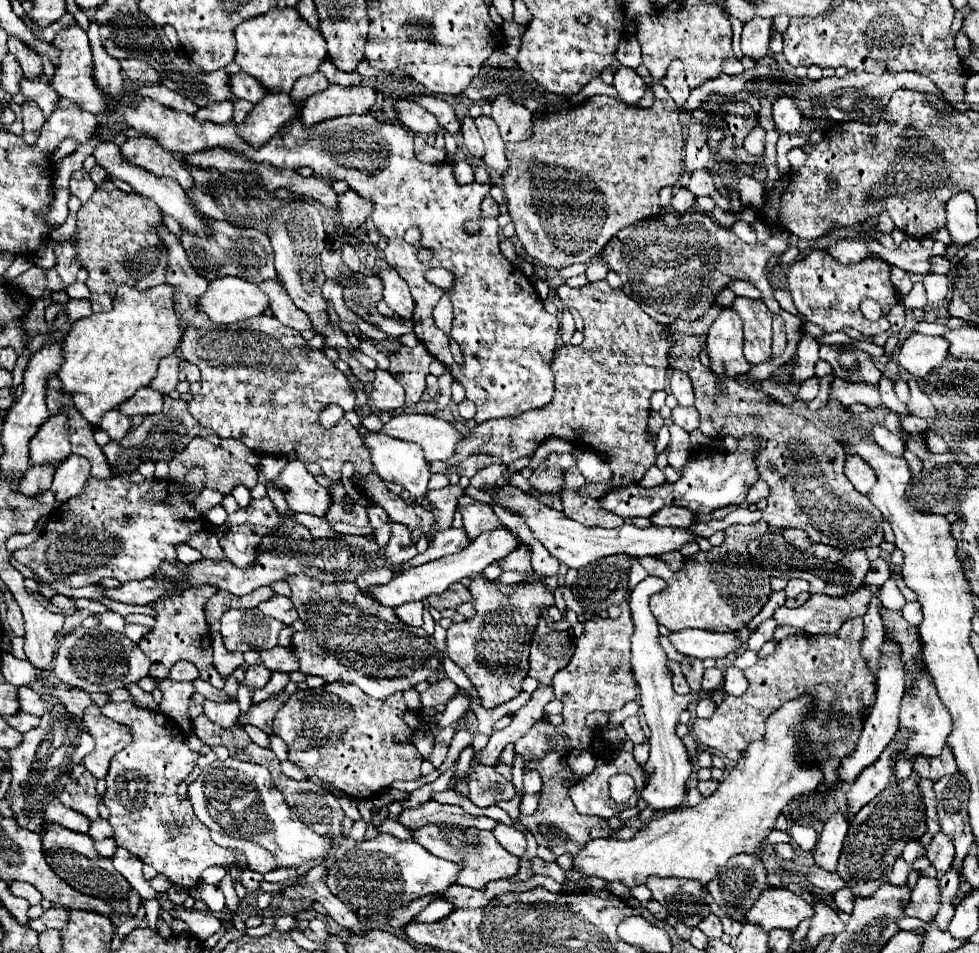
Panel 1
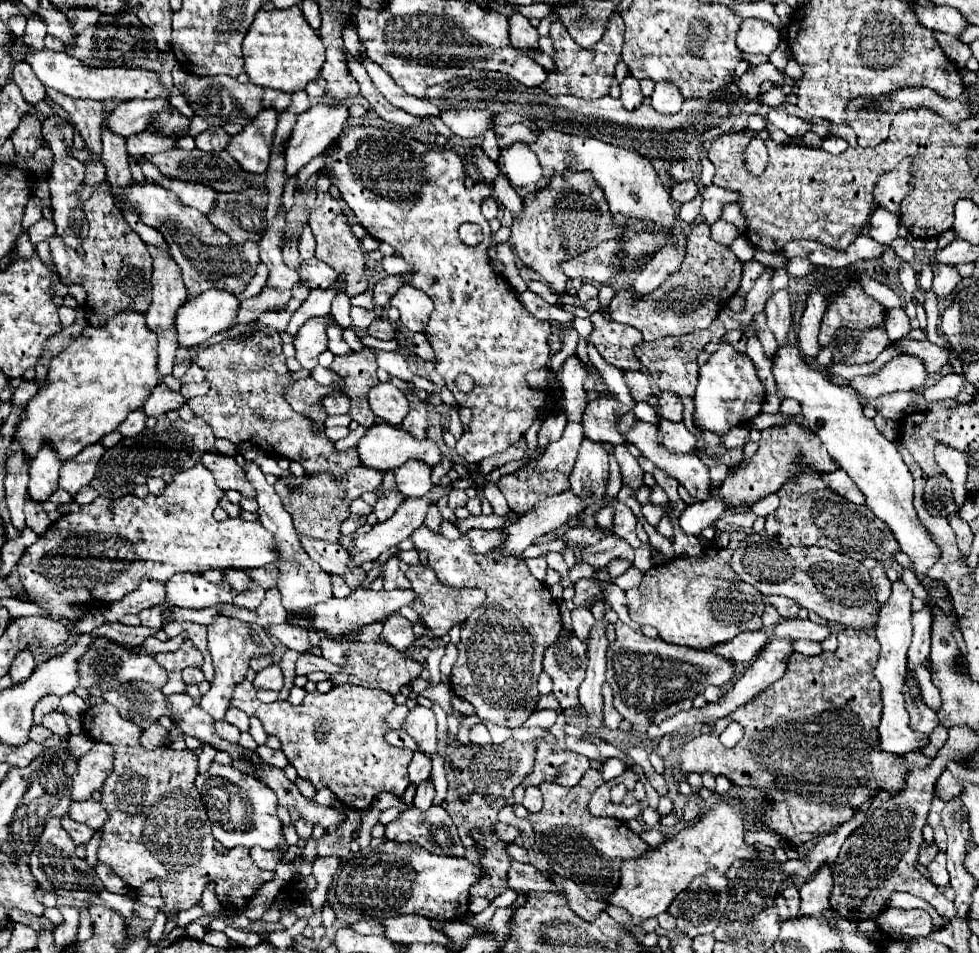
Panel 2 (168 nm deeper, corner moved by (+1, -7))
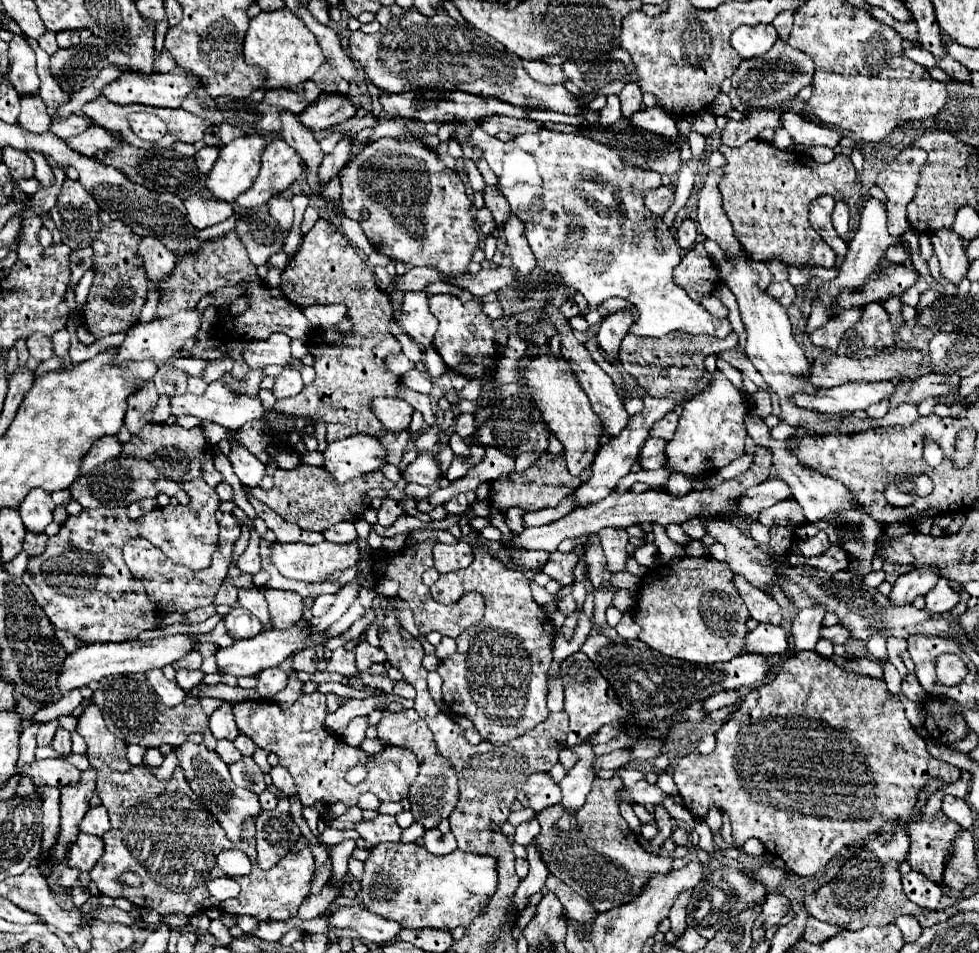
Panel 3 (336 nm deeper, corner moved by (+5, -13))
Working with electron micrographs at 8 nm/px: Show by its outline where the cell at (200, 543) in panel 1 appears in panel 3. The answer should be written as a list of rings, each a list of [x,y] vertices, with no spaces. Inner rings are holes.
[[[240,589],[238,591],[238,601],[240,601],[240,607],[244,607],[246,611],[250,611],[254,617],[258,617],[258,621],[264,627],[270,625],[268,605],[266,605],[264,595],[258,589]]]

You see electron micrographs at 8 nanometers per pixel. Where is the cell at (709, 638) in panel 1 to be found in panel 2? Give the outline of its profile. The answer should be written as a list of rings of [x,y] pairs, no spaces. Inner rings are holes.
[[[748,631],[748,633],[740,633],[736,635],[732,641],[728,643],[720,643],[720,645],[712,645],[708,651],[712,651],[714,655],[720,655],[728,661],[734,663],[748,663],[756,657],[756,653],[770,641],[768,633],[764,631]]]

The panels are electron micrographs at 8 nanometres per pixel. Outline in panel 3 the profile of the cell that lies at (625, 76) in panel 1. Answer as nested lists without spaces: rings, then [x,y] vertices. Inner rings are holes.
[[[628,83],[622,91],[620,91],[620,101],[622,101],[622,115],[630,117],[632,113],[640,111],[642,107],[642,91],[636,83]]]

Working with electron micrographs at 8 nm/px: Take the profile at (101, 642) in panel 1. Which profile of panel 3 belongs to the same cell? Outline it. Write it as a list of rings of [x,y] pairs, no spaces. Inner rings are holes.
[[[154,669],[152,673],[146,673],[148,681],[152,683],[152,687],[156,689],[156,693],[160,695],[162,703],[166,707],[176,707],[186,699],[186,691],[182,687],[178,687],[174,681],[168,681],[160,669]]]

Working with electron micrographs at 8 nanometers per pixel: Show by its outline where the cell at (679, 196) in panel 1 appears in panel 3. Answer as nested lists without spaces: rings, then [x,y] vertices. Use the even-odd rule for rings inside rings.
[[[616,311],[614,315],[602,319],[600,323],[600,331],[598,331],[598,347],[610,357],[610,359],[618,359],[618,349],[620,343],[624,339],[624,335],[628,333],[630,325],[634,323],[630,311]]]

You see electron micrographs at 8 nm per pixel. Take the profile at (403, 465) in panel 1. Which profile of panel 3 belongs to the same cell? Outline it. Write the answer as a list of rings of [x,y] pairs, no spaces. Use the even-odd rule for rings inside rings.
[[[420,453],[414,463],[408,465],[408,469],[402,473],[402,477],[408,483],[418,483],[434,489],[438,485],[438,479],[442,477],[442,469],[438,459],[432,453]]]

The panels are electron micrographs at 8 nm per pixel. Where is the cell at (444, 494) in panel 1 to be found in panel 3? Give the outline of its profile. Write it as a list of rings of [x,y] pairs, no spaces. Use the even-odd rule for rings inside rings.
[[[456,495],[454,499],[450,499],[444,509],[452,515],[462,515],[466,509],[468,509],[468,501],[466,501],[466,495]]]

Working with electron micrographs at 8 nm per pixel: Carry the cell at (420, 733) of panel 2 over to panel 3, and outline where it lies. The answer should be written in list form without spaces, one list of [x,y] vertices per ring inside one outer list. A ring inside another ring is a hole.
[[[402,709],[396,713],[386,713],[382,717],[382,721],[376,725],[378,731],[378,739],[384,745],[404,745],[408,747],[420,761],[420,773],[414,781],[414,785],[408,791],[408,799],[410,799],[410,813],[414,815],[414,821],[420,823],[426,831],[428,829],[436,829],[440,825],[442,819],[448,819],[450,813],[454,811],[456,803],[458,803],[458,777],[456,771],[448,765],[448,761],[440,755],[434,735],[428,729],[426,721],[420,719],[420,715],[414,709]]]

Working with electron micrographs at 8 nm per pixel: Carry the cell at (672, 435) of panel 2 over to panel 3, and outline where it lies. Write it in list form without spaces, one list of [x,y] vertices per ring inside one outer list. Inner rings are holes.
[[[648,437],[646,443],[640,449],[640,467],[642,469],[660,469],[664,467],[664,445],[666,441],[658,441],[654,437]]]

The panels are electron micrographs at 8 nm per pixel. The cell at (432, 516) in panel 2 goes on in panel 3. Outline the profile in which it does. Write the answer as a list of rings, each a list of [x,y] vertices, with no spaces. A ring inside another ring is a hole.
[[[464,541],[464,549],[456,549],[454,545],[446,545],[446,543],[434,545],[434,567],[438,573],[450,573],[468,567],[472,559],[474,555],[468,541]]]

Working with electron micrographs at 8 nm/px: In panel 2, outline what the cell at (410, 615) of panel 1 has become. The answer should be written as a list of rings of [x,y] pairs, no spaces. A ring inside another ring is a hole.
[[[394,613],[384,621],[384,629],[382,629],[382,639],[386,639],[390,645],[398,647],[398,649],[406,649],[414,643],[414,631],[412,631],[412,623],[400,615]]]

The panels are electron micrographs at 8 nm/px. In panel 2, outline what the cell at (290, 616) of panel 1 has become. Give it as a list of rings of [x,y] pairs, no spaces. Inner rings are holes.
[[[284,621],[280,625],[272,625],[268,627],[268,633],[274,635],[284,647],[288,649],[294,649],[298,653],[304,653],[310,649],[310,643],[308,643],[308,629],[304,627],[298,627],[290,621]]]

